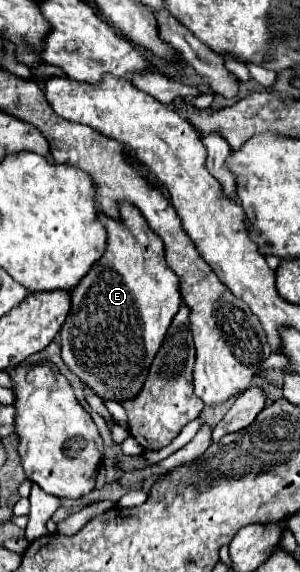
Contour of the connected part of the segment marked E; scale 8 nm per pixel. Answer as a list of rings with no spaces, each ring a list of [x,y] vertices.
[[[122,202],[118,210],[120,210],[118,220],[102,212],[98,216],[108,234],[106,250],[92,264],[90,272],[82,278],[82,282],[72,290],[72,310],[60,330],[60,338],[62,338],[62,360],[70,368],[70,372],[104,402],[114,400],[122,404],[140,394],[148,370],[152,366],[152,360],[158,354],[164,336],[168,332],[168,326],[174,314],[178,312],[182,300],[180,300],[178,276],[166,264],[164,244],[160,236],[150,230],[142,212],[132,204]]]

